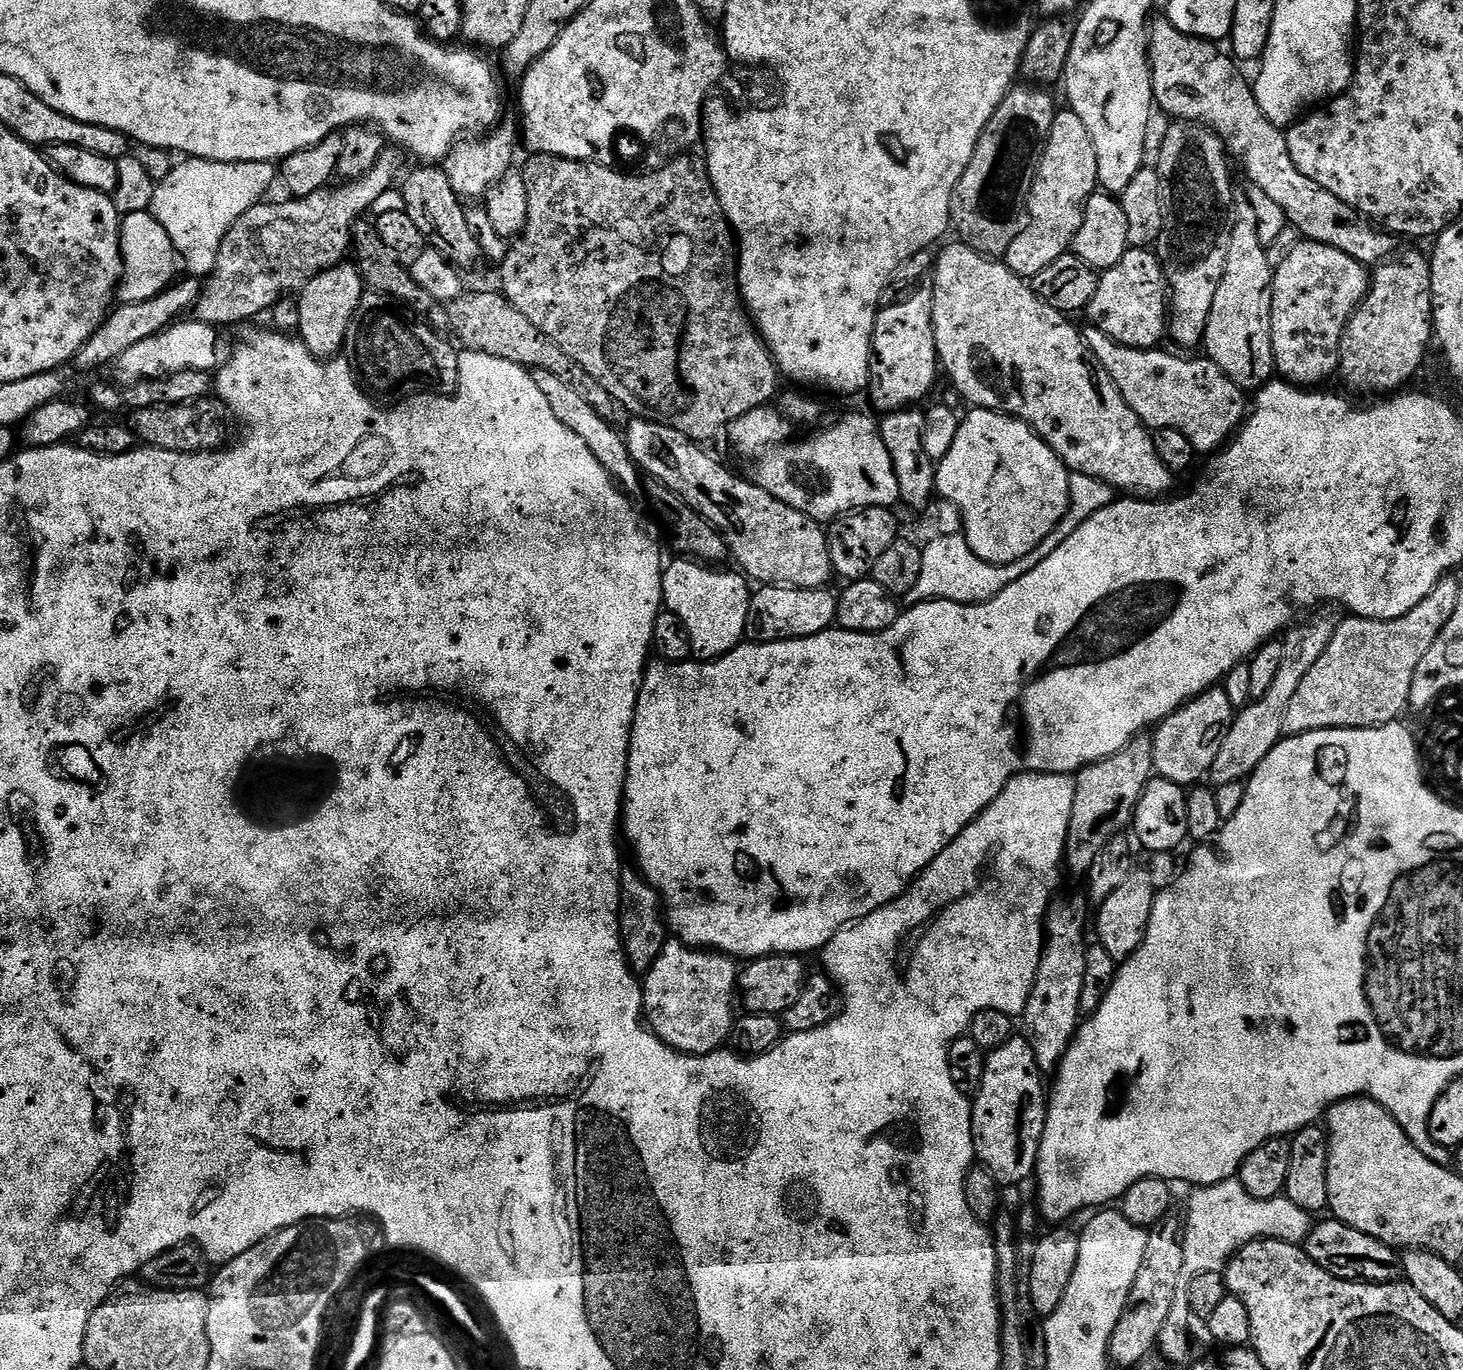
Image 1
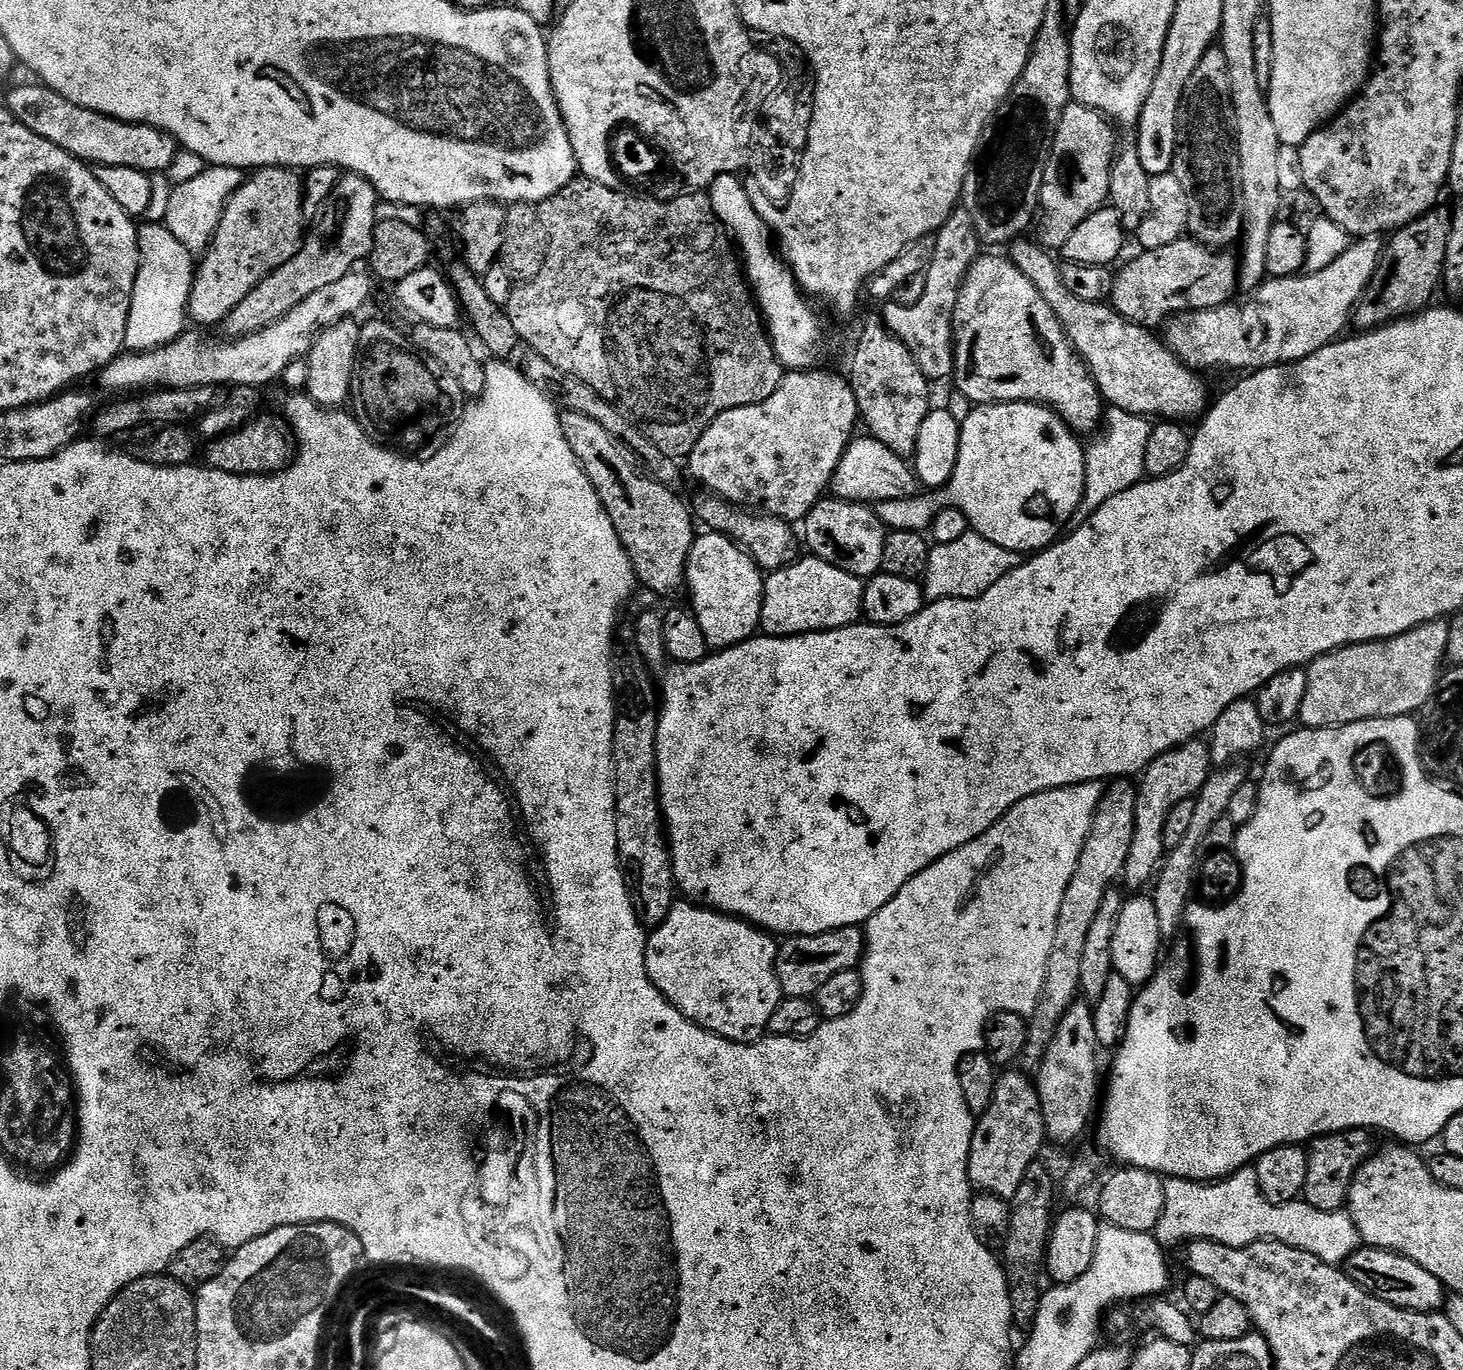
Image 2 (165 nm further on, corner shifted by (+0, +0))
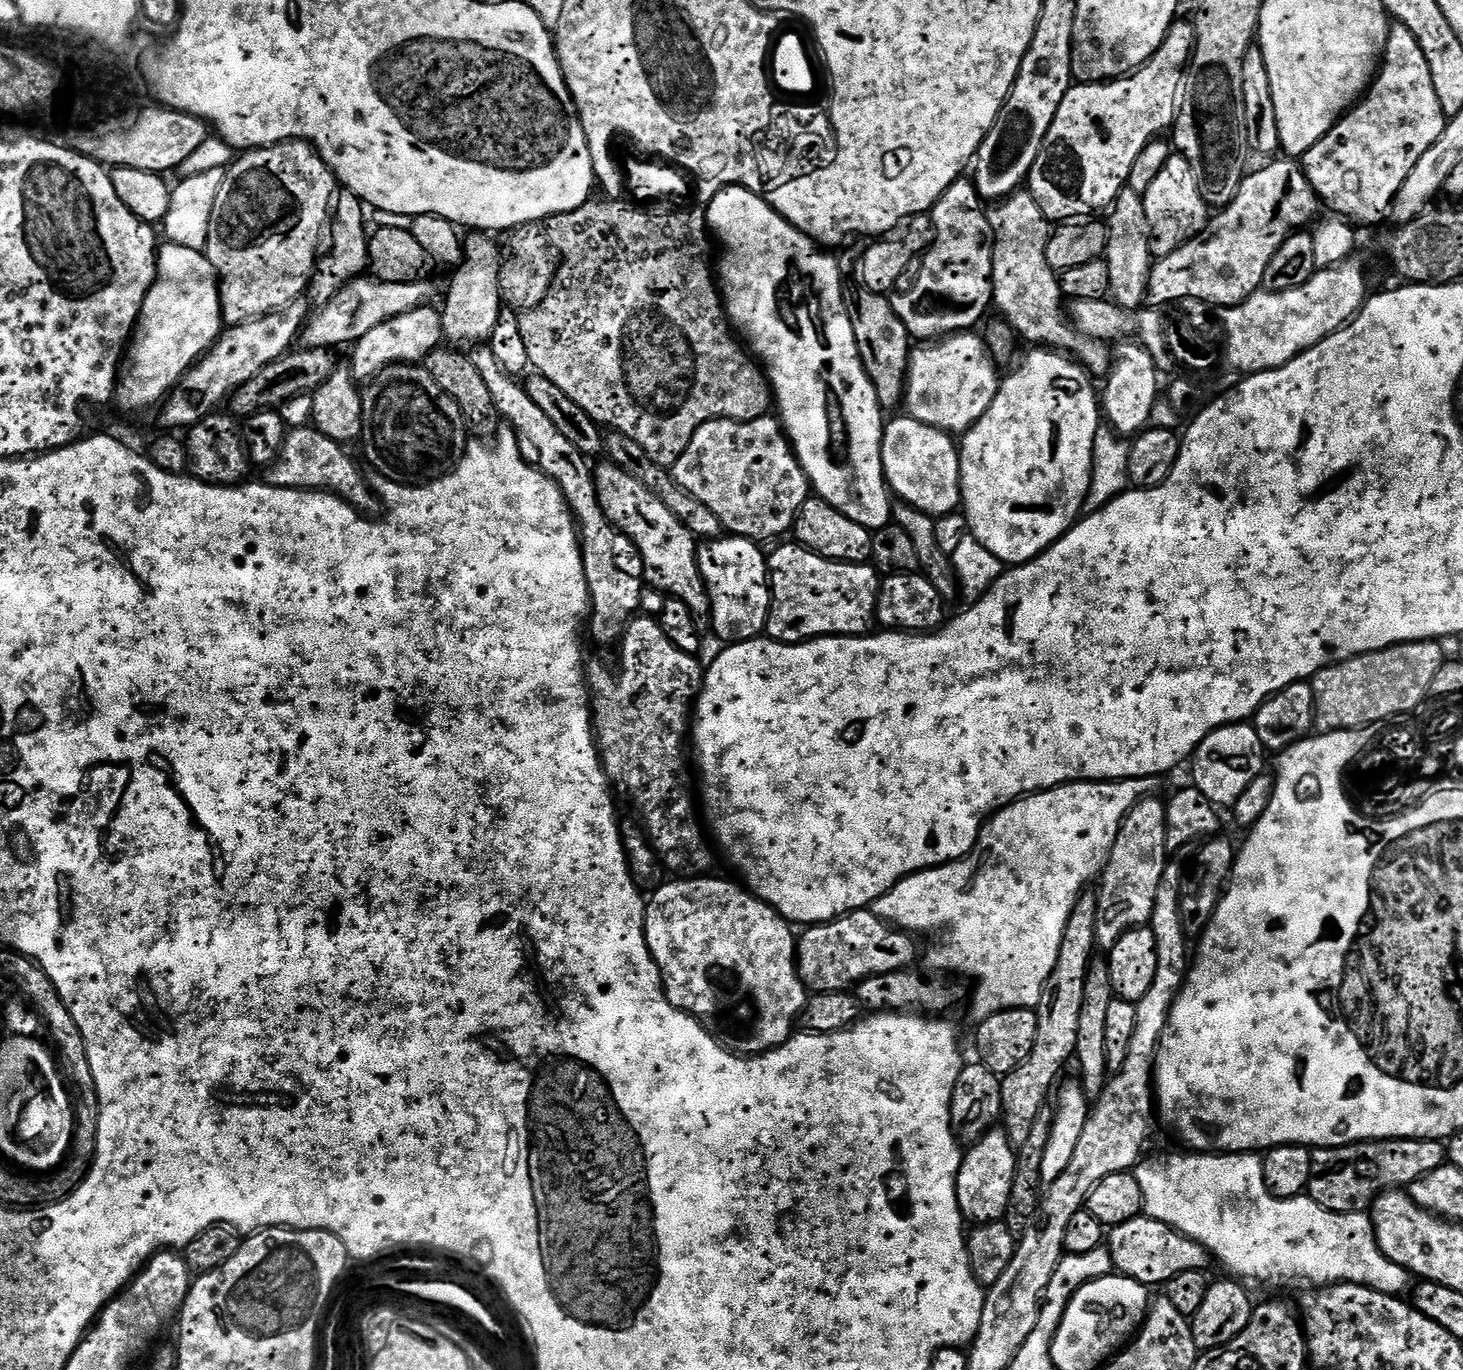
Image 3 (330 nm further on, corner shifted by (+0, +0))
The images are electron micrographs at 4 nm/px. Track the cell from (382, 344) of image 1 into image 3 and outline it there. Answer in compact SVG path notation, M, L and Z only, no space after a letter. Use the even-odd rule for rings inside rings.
M419 363L390 364L367 381L362 392L362 422L364 456L376 467L375 471L388 480L427 482L443 476L455 468L470 443L470 432L457 397L446 394Z

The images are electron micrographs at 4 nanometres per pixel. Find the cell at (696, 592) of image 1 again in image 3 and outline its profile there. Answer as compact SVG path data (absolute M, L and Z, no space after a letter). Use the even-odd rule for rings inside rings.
M721 535L714 540L705 540L696 549L696 564L704 579L708 597L712 603L711 631L725 645L741 644L747 640L755 640L768 627L768 612L772 608L772 589L768 579L768 562L766 552L755 540L748 540L745 536Z

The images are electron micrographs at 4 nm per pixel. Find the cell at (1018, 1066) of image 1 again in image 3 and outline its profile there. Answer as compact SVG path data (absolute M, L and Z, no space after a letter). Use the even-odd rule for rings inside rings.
M1003 1127L991 1128L978 1143L971 1145L963 1153L956 1179L958 1206L965 1221L977 1224L995 1224L1008 1216L1010 1186L1014 1186L1016 1173L1016 1154L1018 1148L1013 1144Z

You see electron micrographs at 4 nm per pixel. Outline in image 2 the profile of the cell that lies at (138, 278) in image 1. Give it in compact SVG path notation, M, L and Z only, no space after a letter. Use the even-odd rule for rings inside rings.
M141 223L136 245L140 251L140 269L134 282L124 346L133 352L149 352L184 335L189 323L188 299L198 264L194 254L163 223Z

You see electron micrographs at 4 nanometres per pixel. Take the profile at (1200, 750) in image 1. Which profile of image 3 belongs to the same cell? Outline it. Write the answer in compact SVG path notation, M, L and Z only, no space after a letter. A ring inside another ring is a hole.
M1149 794L1143 800L1137 800L1136 805L1128 811L1128 817L1122 822L1122 826L1118 830L1118 838L1114 842L1114 846L1110 850L1107 860L1104 862L1104 871L1098 877L1098 926L1096 927L1096 943L1101 949L1111 950L1116 945L1118 938L1122 938L1122 934L1126 934L1135 928L1143 928L1151 921L1154 914L1154 898L1158 898L1158 882L1162 882L1162 874L1164 868L1170 863L1170 849L1168 847L1168 839L1166 838L1166 812L1167 807L1163 799L1159 800L1159 795Z

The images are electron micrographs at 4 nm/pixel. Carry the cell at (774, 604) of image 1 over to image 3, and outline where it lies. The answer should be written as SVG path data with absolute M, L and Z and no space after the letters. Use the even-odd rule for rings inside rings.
M799 543L784 544L767 557L772 608L767 635L783 644L798 644L818 636L858 636L873 627L881 577L871 563L839 564Z

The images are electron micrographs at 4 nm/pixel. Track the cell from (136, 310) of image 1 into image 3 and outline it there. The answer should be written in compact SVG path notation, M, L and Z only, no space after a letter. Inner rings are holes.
M285 140L283 144L272 144L268 148L253 148L245 151L244 156L233 159L230 167L225 171L222 190L218 190L218 198L214 201L214 214L210 214L210 234L206 255L216 271L216 279L220 286L220 314L225 325L241 324L247 320L254 320L257 316L265 316L271 312L278 312L290 302L305 295L310 281L318 267L320 252L320 239L326 236L326 225L330 220L330 213L334 208L334 197L338 192L338 181L334 173L326 166L323 158L317 154L316 149L303 140Z

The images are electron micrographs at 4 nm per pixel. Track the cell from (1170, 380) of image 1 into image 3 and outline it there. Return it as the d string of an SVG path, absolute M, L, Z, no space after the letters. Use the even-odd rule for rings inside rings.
M1017 190L1011 196L999 201L996 209L988 212L988 221L994 229L994 270L992 271L992 302L995 311L1000 311L1003 321L1016 333L1021 341L1029 340L1029 345L1043 346L1061 354L1067 353L1085 372L1096 378L1107 377L1110 371L1110 348L1105 341L1079 332L1070 322L1066 311L1066 297L1060 288L1058 273L1046 262L1046 246L1050 242L1054 228L1044 217L1038 202L1031 192Z

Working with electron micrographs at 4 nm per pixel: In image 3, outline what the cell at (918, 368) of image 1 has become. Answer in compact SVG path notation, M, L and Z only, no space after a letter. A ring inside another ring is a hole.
M961 178L955 180L950 190L946 190L946 194L942 194L942 198L932 207L930 215L934 235L928 251L919 261L920 273L917 274L912 288L906 289L905 292L897 291L891 297L894 314L902 318L902 326L906 326L913 341L935 342L945 336L975 329L975 324L987 314L988 308L990 312L993 307L994 229L990 226L988 212L983 206L985 207L975 183L971 179Z

